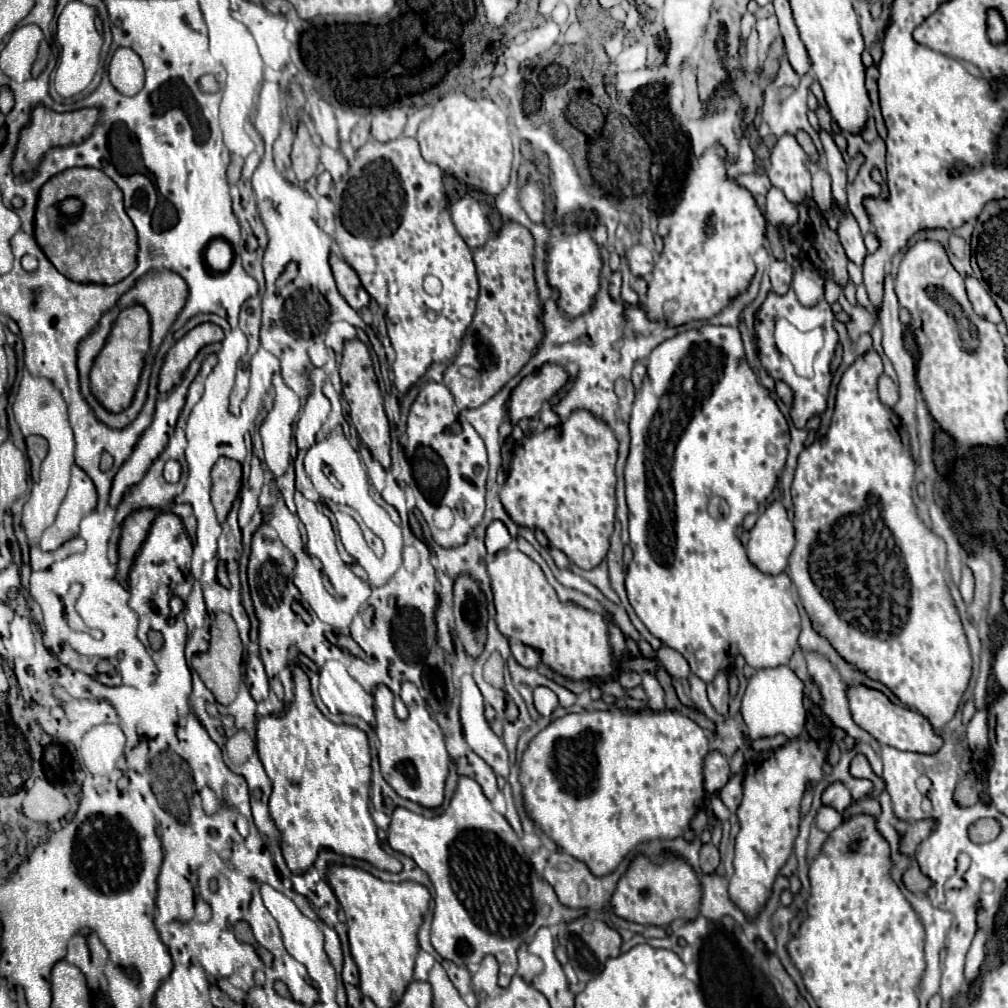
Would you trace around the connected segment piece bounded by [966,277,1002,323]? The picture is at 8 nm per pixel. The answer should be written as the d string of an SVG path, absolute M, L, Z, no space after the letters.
M974 277L966 279L966 291L968 291L968 297L970 297L970 303L972 303L974 311L980 317L984 317L986 321L992 321L992 323L1002 321L1000 309L996 307L996 303L990 299L990 295L980 287L980 283Z

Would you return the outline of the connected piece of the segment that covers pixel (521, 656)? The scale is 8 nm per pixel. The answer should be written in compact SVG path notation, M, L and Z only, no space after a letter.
M512 643L512 655L514 655L514 659L522 665L522 667L526 667L526 669L536 669L538 667L538 663L540 663L540 655L538 655L538 651L536 649L532 649L532 647L526 647L526 645L522 645L522 643Z

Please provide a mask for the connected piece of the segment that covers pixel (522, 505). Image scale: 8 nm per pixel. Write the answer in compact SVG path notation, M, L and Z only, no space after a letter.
M576 409L558 427L514 445L500 501L518 527L540 529L574 565L594 569L606 557L614 531L616 459L618 437L610 425L588 409Z

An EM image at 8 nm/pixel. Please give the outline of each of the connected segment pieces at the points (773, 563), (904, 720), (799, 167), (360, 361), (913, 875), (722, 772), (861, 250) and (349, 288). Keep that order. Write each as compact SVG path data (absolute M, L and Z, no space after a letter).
M776 499L760 513L756 525L750 529L750 541L746 549L750 561L762 573L780 575L788 565L794 543L794 527L786 515L784 505Z
M854 687L854 689L848 689L848 701L850 701L850 711L852 711L854 721L862 729L866 729L882 745L890 745L890 747L896 747L900 751L924 753L924 755L932 755L942 747L944 733L934 729L930 725L930 721L926 717L922 717L918 711L894 705L880 691L874 691L868 687Z
M784 133L778 137L770 155L768 177L790 203L800 203L812 197L810 161L794 135Z
M358 339L346 341L344 351L342 351L342 361L340 361L340 379L342 379L342 397L350 405L350 419L352 425L360 437L360 441L370 449L372 457L384 467L390 469L390 427L388 419L384 413L384 399L376 383L376 375L372 369L372 359L366 349L366 345Z
M908 865L908 869L906 869L904 875L902 875L902 883L904 883L906 889L912 891L912 893L924 893L924 891L930 887L928 877L924 877L916 865Z
M710 751L704 759L704 789L708 793L716 793L728 783L728 779L728 759L720 751Z
M836 205L832 207L832 211L836 213L838 221L840 221L840 227L838 227L838 235L840 235L840 243L848 255L848 259L852 263L856 263L858 267L864 265L864 259L868 255L866 251L866 245L864 245L864 239L862 239L862 233L854 221L854 217L850 213L842 213L836 209Z
M334 253L330 255L330 263L332 263L332 273L338 285L340 295L346 299L346 303L354 309L360 311L364 307L368 307L370 303L370 295L366 293L366 289L360 283L358 273L340 257L336 257Z

